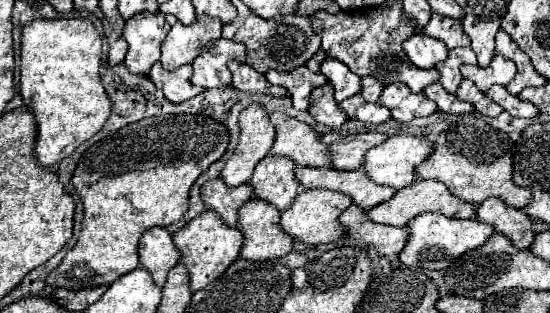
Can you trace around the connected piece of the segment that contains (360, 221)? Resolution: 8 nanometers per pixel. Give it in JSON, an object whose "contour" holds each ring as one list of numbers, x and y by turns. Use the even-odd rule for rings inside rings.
{"contour":[[352,204,338,218,348,228,348,238,374,244,380,256,398,254,408,240,408,226,384,226,366,218,364,208]]}

